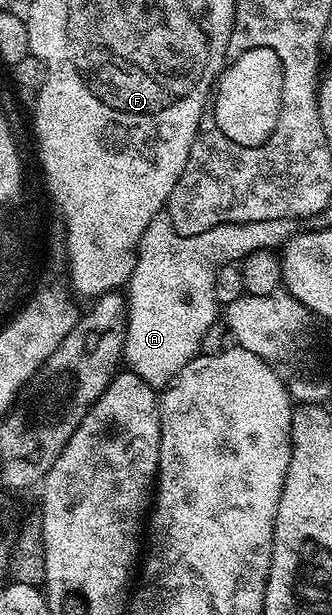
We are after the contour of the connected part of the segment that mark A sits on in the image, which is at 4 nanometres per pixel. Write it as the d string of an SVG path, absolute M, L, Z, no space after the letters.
M166 213L158 214L154 217L154 221L150 221L150 225L146 229L146 233L142 233L142 241L140 242L140 253L136 257L134 265L134 273L129 277L126 284L126 298L128 300L128 328L126 329L126 341L124 342L123 362L126 364L127 370L133 371L138 377L142 377L142 381L146 381L153 389L163 389L175 377L184 366L189 363L196 355L201 354L204 338L208 335L208 330L216 323L216 310L218 304L216 302L216 294L214 293L214 285L216 284L216 274L220 272L220 268L227 263L236 263L242 261L250 253L255 251L266 251L269 249L283 248L284 244L297 234L298 223L295 219L275 219L274 221L250 221L249 223L227 223L226 225L214 225L214 229L206 229L206 233L198 233L197 235L179 235L174 229L174 225L170 221L170 217Z

